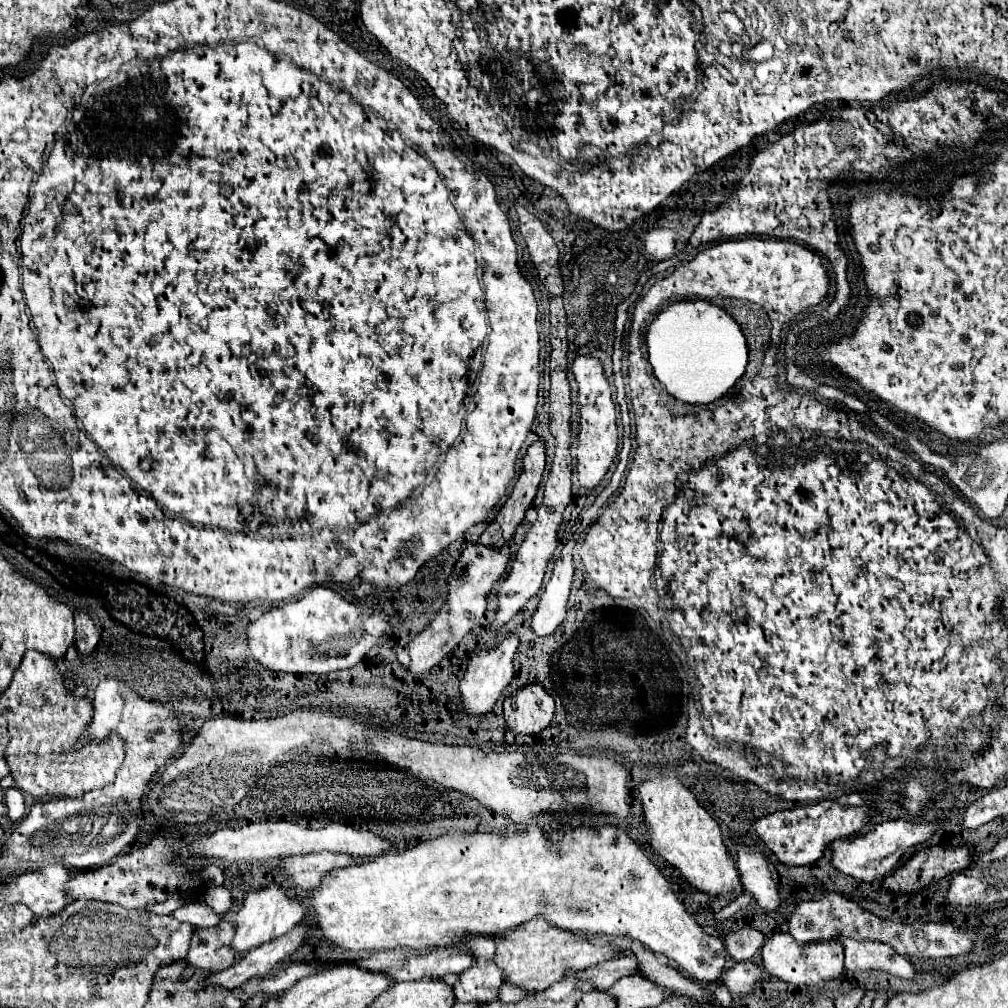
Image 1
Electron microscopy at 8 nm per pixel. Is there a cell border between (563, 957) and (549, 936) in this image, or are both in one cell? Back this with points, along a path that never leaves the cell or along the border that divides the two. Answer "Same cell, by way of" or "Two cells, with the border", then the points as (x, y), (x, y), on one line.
Same cell, by way of (558, 943)

